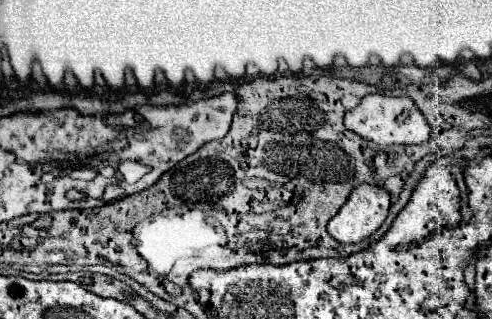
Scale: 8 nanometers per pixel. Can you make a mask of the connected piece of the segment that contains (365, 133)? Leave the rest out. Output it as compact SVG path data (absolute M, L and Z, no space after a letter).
M367 94L361 98L355 110L349 110L345 114L345 126L375 144L421 144L429 140L431 134L431 126L427 118L407 96L391 98L381 94Z

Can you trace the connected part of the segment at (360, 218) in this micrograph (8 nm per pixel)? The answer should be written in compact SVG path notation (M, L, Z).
M355 186L349 202L331 218L327 230L343 244L361 242L383 224L389 204L389 192L383 186Z

